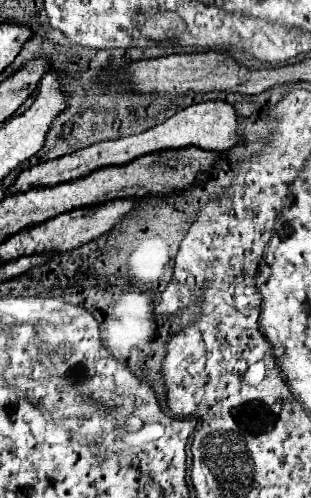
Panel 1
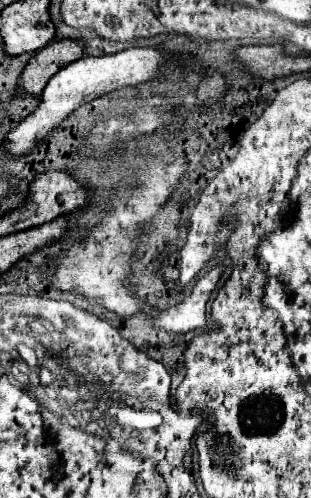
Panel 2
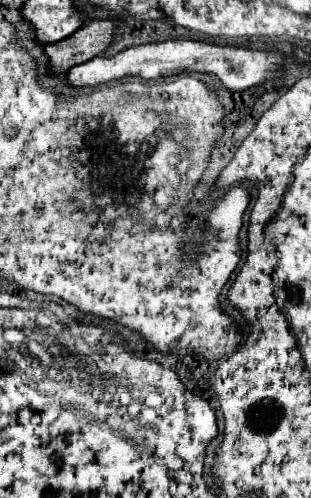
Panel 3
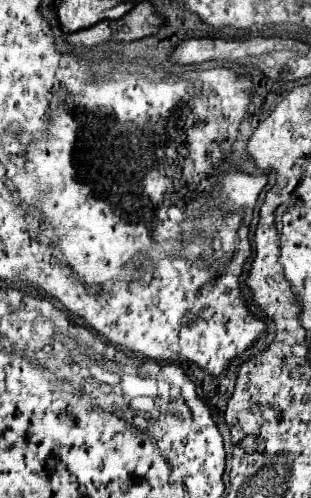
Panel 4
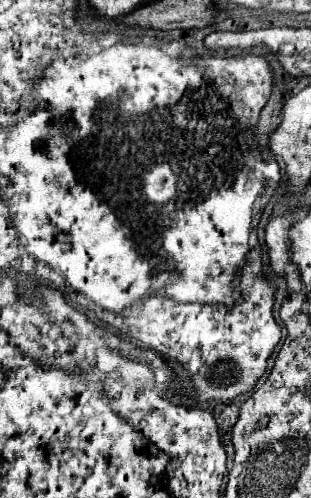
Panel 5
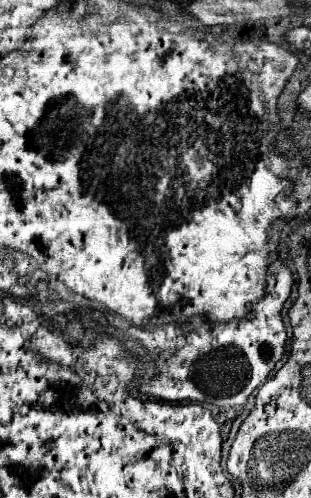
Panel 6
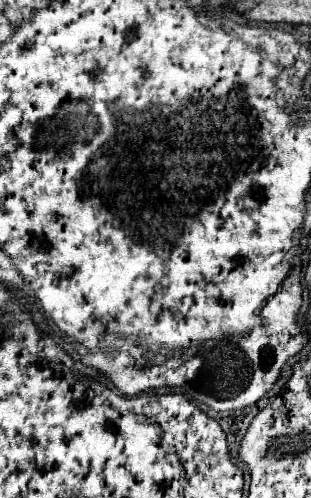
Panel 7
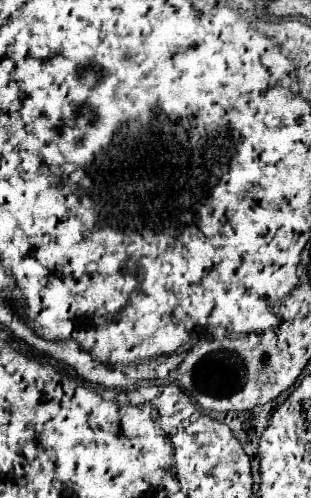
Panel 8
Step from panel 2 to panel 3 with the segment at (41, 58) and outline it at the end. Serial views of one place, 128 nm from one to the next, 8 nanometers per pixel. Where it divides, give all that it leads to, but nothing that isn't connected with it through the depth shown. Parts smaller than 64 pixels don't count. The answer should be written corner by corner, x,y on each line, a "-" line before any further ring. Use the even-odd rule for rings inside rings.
92,20
72,36
48,44
46,54
50,58
50,68
56,74
68,72
72,66
88,62
90,58
108,50
116,36
114,20

